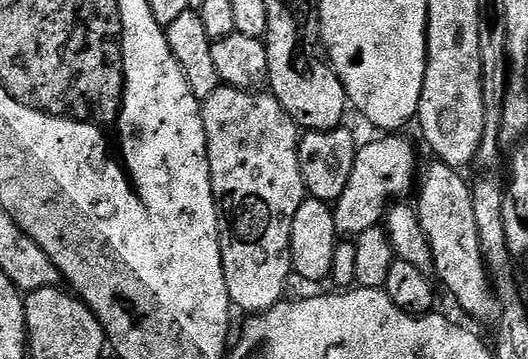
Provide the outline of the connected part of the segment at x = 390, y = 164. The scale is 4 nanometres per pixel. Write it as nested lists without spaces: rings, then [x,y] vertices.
[[[388,133],[384,139],[376,139],[373,143],[368,143],[359,148],[354,161],[354,169],[350,172],[350,182],[346,185],[342,197],[334,204],[336,212],[336,229],[341,236],[355,237],[366,233],[366,229],[380,227],[386,212],[393,201],[403,200],[413,194],[418,183],[418,166],[416,167],[416,147],[408,139],[403,139],[403,134]]]

